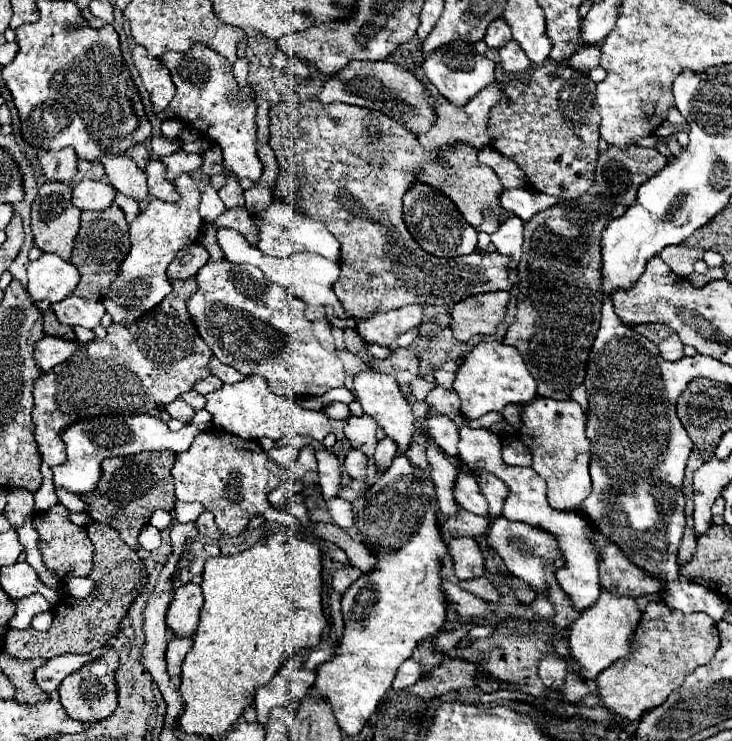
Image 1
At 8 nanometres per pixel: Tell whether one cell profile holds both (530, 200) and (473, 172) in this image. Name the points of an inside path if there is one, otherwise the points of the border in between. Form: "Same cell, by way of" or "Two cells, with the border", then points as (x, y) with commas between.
Two cells, with the border (504, 190), (500, 198), (501, 205), (505, 207), (505, 209), (513, 211), (514, 216)

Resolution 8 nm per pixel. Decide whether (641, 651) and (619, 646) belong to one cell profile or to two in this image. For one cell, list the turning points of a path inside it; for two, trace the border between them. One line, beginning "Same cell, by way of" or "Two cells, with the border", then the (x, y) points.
Two cells, with the border (594, 681), (599, 676), (599, 673), (610, 667), (617, 659), (626, 657), (630, 653), (632, 640), (639, 626), (639, 621), (641, 621), (642, 613)

